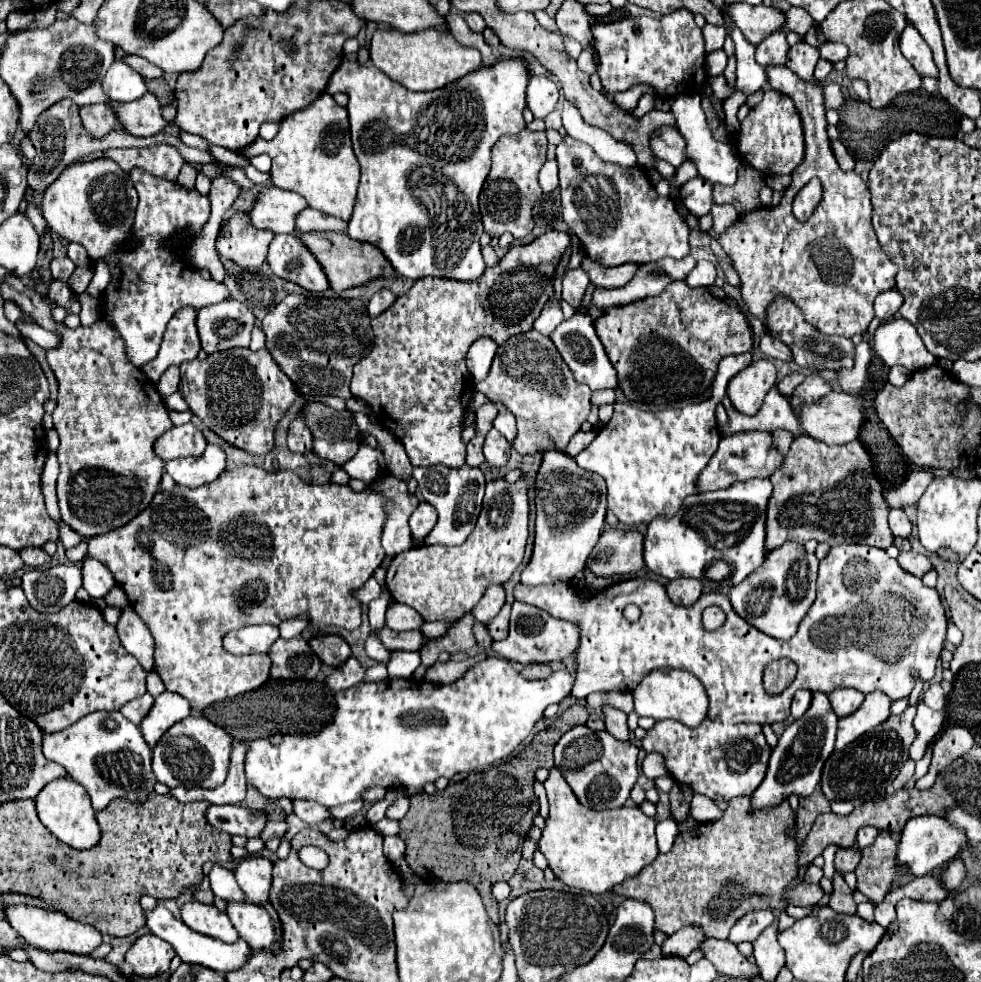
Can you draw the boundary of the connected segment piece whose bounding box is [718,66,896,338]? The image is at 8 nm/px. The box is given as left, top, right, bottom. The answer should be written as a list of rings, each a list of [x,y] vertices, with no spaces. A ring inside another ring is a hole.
[[[772,66],[766,74],[770,88],[792,98],[802,118],[804,162],[794,168],[792,184],[784,190],[778,206],[740,214],[736,224],[718,236],[718,242],[742,280],[742,300],[758,320],[764,322],[766,306],[782,292],[796,302],[804,318],[820,332],[844,338],[864,334],[874,318],[874,298],[880,292],[892,290],[896,276],[896,264],[878,248],[872,230],[870,190],[860,174],[848,174],[836,164],[826,134],[828,122],[820,84],[800,80],[786,66]],[[814,176],[822,182],[822,200],[812,216],[800,222],[792,214],[792,202]]]

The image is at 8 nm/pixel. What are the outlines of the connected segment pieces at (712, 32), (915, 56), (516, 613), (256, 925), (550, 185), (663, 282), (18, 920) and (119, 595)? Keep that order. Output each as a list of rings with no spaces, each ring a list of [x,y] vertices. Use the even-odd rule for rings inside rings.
[[[706,24],[702,28],[702,32],[704,32],[704,42],[706,42],[706,52],[714,52],[714,50],[722,48],[724,38],[726,38],[726,28],[724,26]]]
[[[910,24],[900,36],[900,50],[912,62],[912,66],[920,76],[932,76],[932,78],[938,76],[938,68],[932,60],[932,50],[924,42],[924,38],[918,34],[918,30]]]
[[[514,602],[512,616],[510,616],[510,634],[506,640],[494,642],[492,650],[496,654],[500,654],[502,658],[508,658],[508,660],[514,660],[520,664],[542,664],[542,662],[564,660],[566,656],[570,656],[576,650],[578,640],[580,640],[580,634],[578,634],[576,624],[552,618],[548,612],[544,612],[536,606]]]
[[[226,902],[226,914],[252,950],[264,950],[272,946],[274,926],[262,906],[252,902],[244,902],[244,904]]]
[[[550,160],[540,170],[540,186],[544,192],[552,192],[558,188],[558,168],[556,160]]]
[[[686,256],[684,260],[662,258],[652,264],[640,264],[636,276],[624,288],[618,290],[596,288],[592,294],[592,302],[598,308],[606,308],[606,306],[622,306],[650,296],[658,296],[670,282],[684,280],[688,272],[694,268],[694,264],[696,260],[692,256]]]
[[[16,904],[16,906],[6,908],[6,920],[26,940],[26,944],[40,948],[40,950],[50,950],[50,952],[64,950],[72,954],[90,954],[94,948],[102,944],[102,938],[98,936],[96,928],[76,922],[58,910],[44,910],[38,906]]]
[[[116,584],[106,596],[104,596],[104,600],[110,604],[110,606],[120,606],[120,608],[124,608],[124,606],[128,606],[128,598],[126,598],[126,592]]]

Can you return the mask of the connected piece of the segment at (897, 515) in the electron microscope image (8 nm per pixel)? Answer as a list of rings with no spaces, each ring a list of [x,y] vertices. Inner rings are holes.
[[[890,510],[888,524],[890,524],[890,530],[892,530],[894,536],[906,538],[910,534],[910,530],[912,530],[912,524],[908,522],[908,518],[906,518],[906,514],[902,510]]]

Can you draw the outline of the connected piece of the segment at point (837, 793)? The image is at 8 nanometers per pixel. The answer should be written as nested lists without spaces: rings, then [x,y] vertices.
[[[908,706],[900,716],[890,716],[884,724],[880,724],[874,730],[874,734],[864,734],[856,738],[852,744],[848,744],[848,748],[840,752],[832,752],[832,756],[824,764],[824,772],[820,780],[824,796],[830,802],[834,800],[864,802],[888,792],[900,766],[908,760],[908,748],[916,738],[916,732],[912,726],[914,714],[916,714],[916,708]]]

